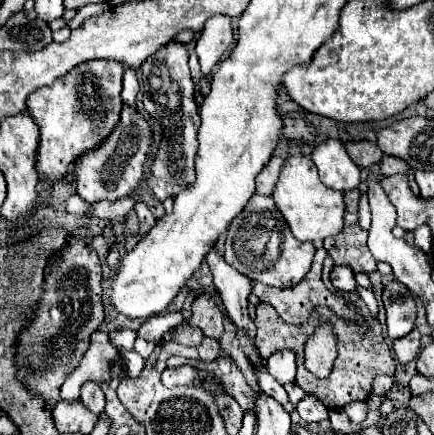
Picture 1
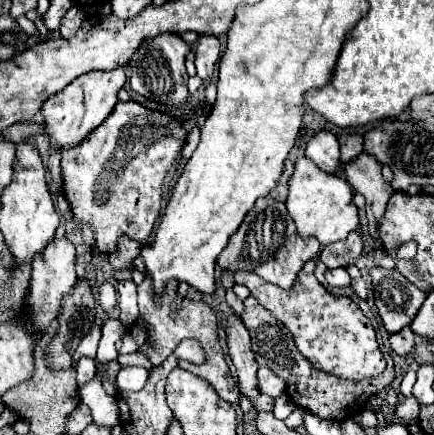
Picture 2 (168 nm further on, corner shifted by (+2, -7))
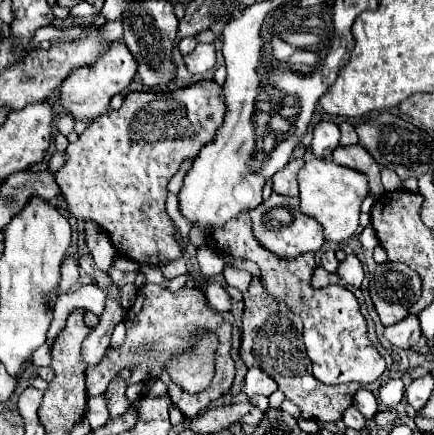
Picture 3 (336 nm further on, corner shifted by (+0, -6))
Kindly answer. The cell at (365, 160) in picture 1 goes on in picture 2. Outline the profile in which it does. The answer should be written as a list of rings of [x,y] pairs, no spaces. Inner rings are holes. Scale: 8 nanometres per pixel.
[[[343,133],[343,135],[339,135],[339,143],[341,143],[341,159],[343,161],[351,161],[359,153],[363,153],[363,137],[361,135]]]

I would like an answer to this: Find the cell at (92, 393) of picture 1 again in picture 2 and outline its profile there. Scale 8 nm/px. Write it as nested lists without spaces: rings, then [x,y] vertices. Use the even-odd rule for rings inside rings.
[[[81,357],[77,361],[77,383],[79,387],[85,385],[89,379],[93,379],[93,375],[97,373],[97,363],[91,357]]]

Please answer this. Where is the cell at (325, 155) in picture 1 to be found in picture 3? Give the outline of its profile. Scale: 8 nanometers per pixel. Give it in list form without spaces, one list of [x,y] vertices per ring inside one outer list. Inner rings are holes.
[[[323,120],[323,122],[315,124],[311,152],[317,158],[329,158],[337,146],[339,146],[339,128],[337,128],[337,124],[331,122],[331,120]]]

